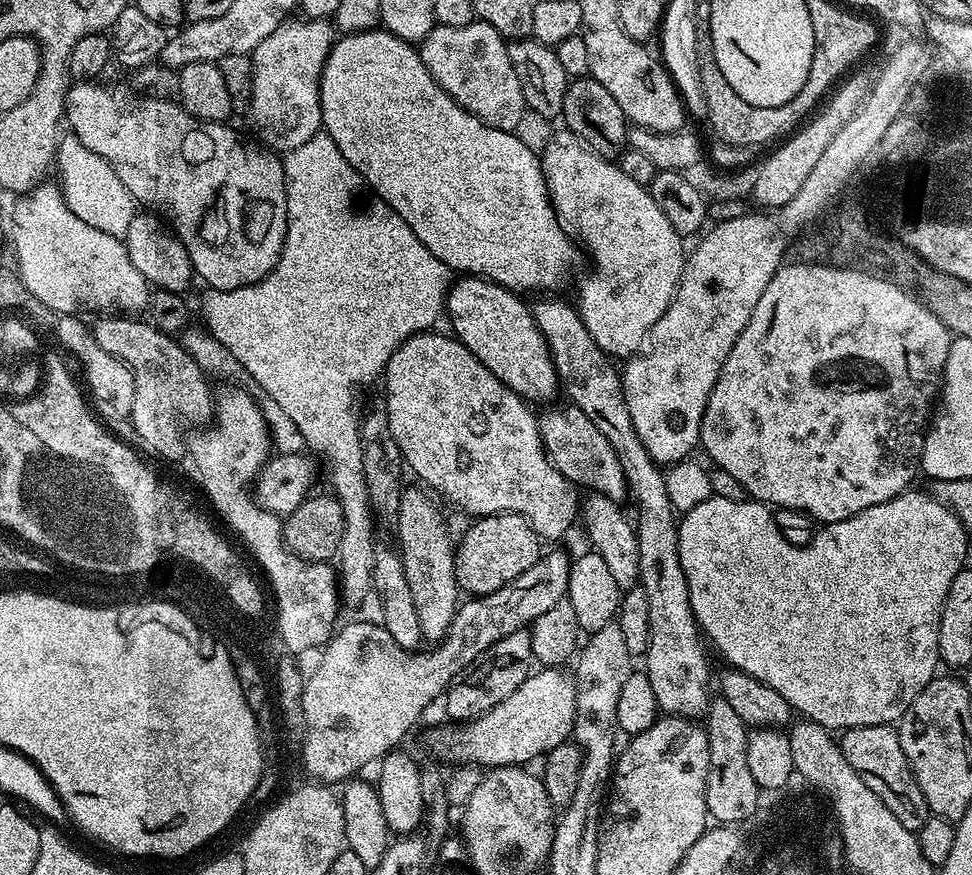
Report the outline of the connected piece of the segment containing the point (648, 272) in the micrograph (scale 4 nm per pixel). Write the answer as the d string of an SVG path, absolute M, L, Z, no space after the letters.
M559 130L544 144L540 165L546 178L548 194L552 198L560 223L584 248L592 259L592 273L580 284L578 311L590 338L607 356L627 358L635 356L644 346L648 331L666 314L676 297L680 275L684 269L686 247L682 236L671 226L670 221L659 209L645 185L634 182L622 174L619 163L607 156L599 156L587 144L567 130Z

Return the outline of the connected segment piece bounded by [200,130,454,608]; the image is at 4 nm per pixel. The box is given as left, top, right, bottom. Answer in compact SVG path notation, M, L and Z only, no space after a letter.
M321 130L310 138L310 142L302 142L294 151L287 153L283 157L284 162L284 181L286 182L286 218L288 219L288 229L284 239L284 249L270 274L262 278L256 284L242 286L234 290L220 292L217 288L208 288L205 291L204 301L201 302L200 308L204 311L203 323L213 336L216 336L218 342L222 344L234 358L238 360L245 368L245 372L250 374L254 381L270 396L278 402L287 417L298 426L299 433L305 439L306 445L313 453L320 453L328 459L328 472L332 475L332 484L336 501L344 507L344 533L340 539L340 550L338 553L338 583L340 586L340 595L343 603L352 608L356 608L364 599L367 598L368 592L373 591L372 582L372 557L374 541L372 542L372 520L374 513L371 504L368 502L368 491L366 490L366 478L364 477L364 467L362 466L362 442L360 441L360 421L361 413L356 413L356 387L359 384L368 384L372 379L379 377L383 373L384 367L390 362L394 350L406 342L406 338L416 336L419 332L427 332L433 327L432 324L436 319L441 319L448 302L448 289L454 283L454 276L450 269L414 234L414 230L408 225L408 222L394 211L386 201L381 200L379 196L373 194L367 187L362 186L360 173L346 158L342 158L342 150L334 146L334 138L330 138L327 132Z

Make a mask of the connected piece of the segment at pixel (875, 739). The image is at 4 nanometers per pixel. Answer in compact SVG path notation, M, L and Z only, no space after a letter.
M887 724L878 726L862 726L850 728L843 733L842 747L846 762L854 766L854 770L886 802L886 807L894 813L894 818L906 826L906 830L919 833L920 827L928 821L930 815L926 806L926 798L906 762L906 754L902 754L900 745L900 733L895 727Z

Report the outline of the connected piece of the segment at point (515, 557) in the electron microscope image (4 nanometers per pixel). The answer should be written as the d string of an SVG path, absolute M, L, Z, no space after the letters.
M498 512L494 516L473 519L471 523L454 548L456 582L465 593L477 597L502 590L506 582L514 582L518 574L530 570L530 566L541 559L542 541L526 518L513 512Z

